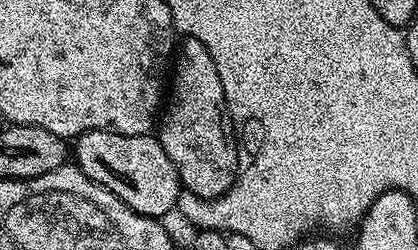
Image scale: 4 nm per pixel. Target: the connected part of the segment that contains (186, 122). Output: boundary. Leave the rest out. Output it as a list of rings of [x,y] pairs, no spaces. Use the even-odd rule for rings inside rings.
[[[184,38],[182,42],[178,44],[177,54],[173,59],[175,80],[172,83],[170,80],[169,83],[165,110],[162,112],[161,122],[157,127],[157,138],[159,144],[165,149],[169,161],[173,161],[173,165],[177,169],[177,177],[182,190],[189,190],[197,197],[219,199],[235,183],[239,144],[235,141],[227,118],[225,89],[221,89],[221,76],[217,74],[217,65],[213,65],[213,57],[205,49],[205,45],[201,45],[201,41]]]

